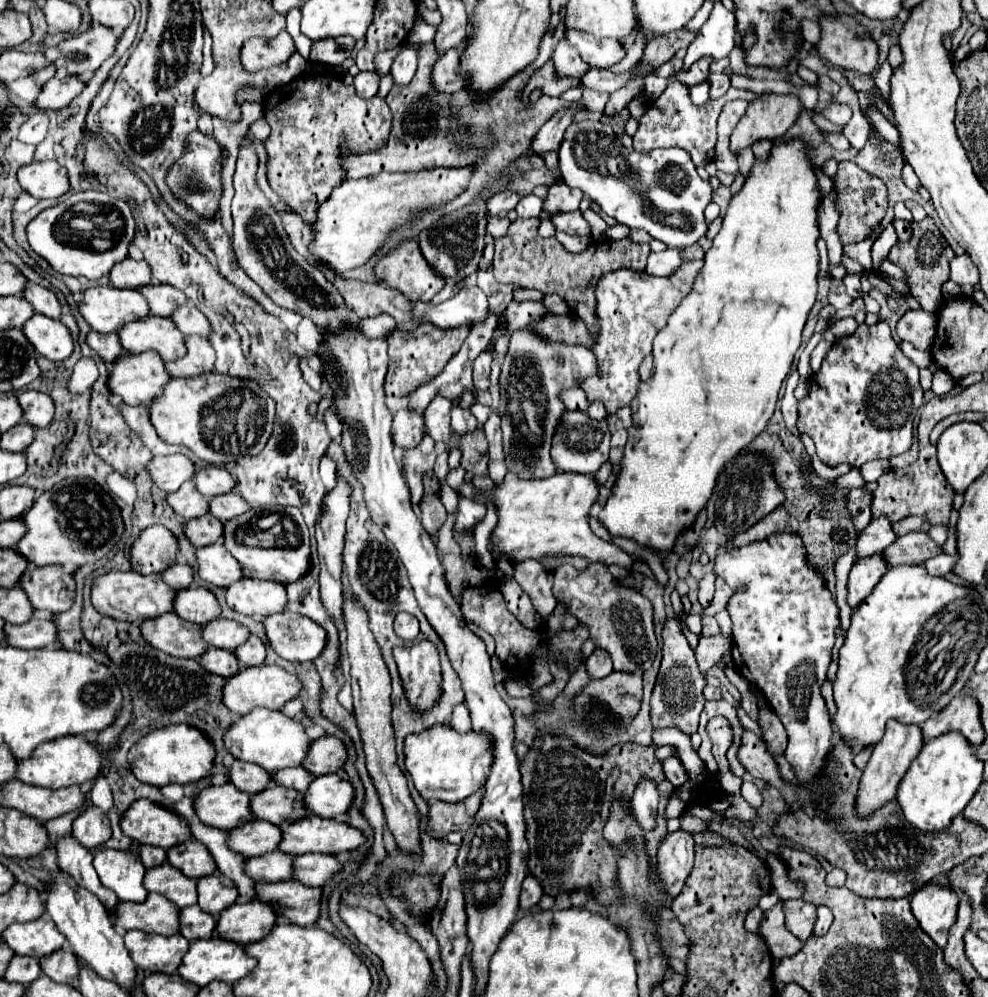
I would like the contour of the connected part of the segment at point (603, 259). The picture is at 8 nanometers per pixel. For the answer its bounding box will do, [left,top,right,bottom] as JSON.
[494,218,650,334]

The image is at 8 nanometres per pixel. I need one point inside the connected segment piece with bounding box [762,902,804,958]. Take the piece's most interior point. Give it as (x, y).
(780, 942)

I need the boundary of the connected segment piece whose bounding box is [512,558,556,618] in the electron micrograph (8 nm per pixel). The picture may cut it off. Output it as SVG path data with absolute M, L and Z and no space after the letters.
M530 558L512 560L512 566L514 566L514 578L528 592L534 610L542 618L546 618L556 606L550 576L542 570L542 564L538 560L530 560Z

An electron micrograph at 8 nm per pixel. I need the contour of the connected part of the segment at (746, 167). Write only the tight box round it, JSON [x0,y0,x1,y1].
[738,148,754,176]

